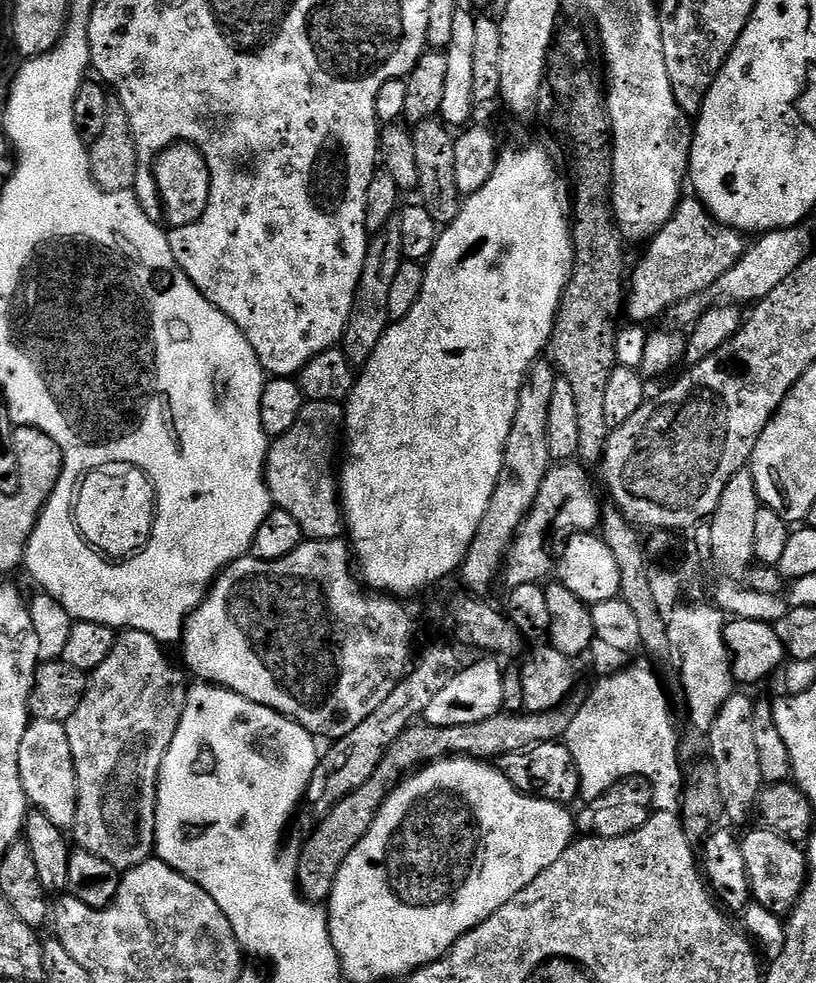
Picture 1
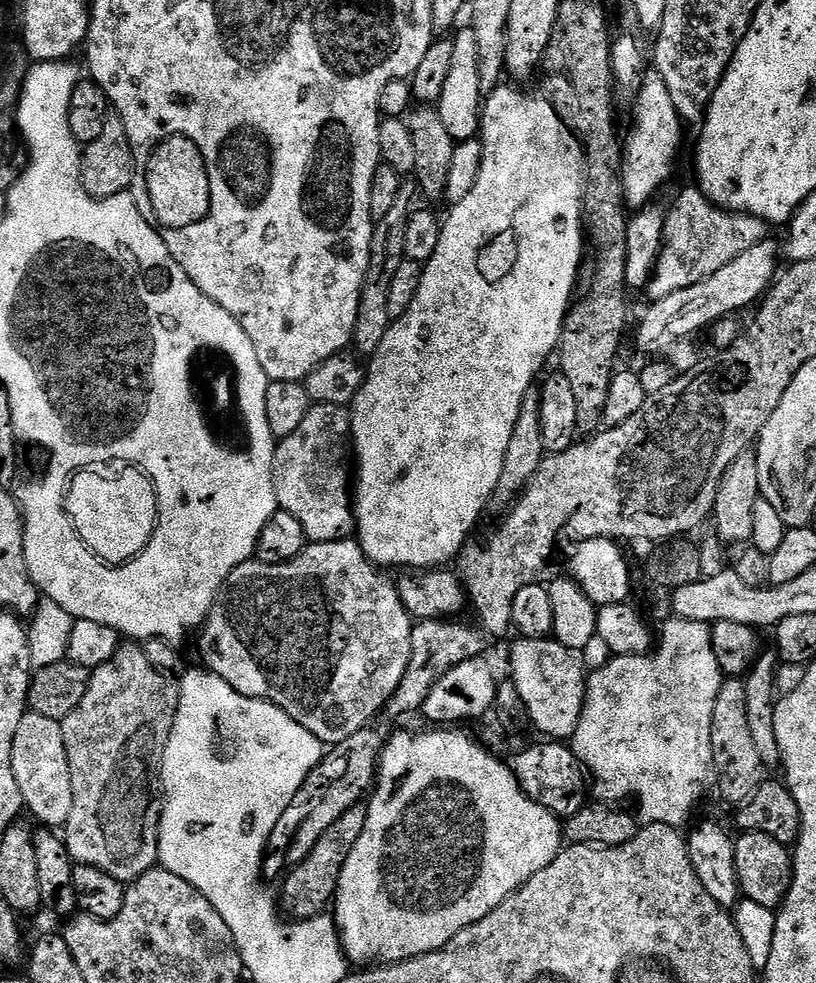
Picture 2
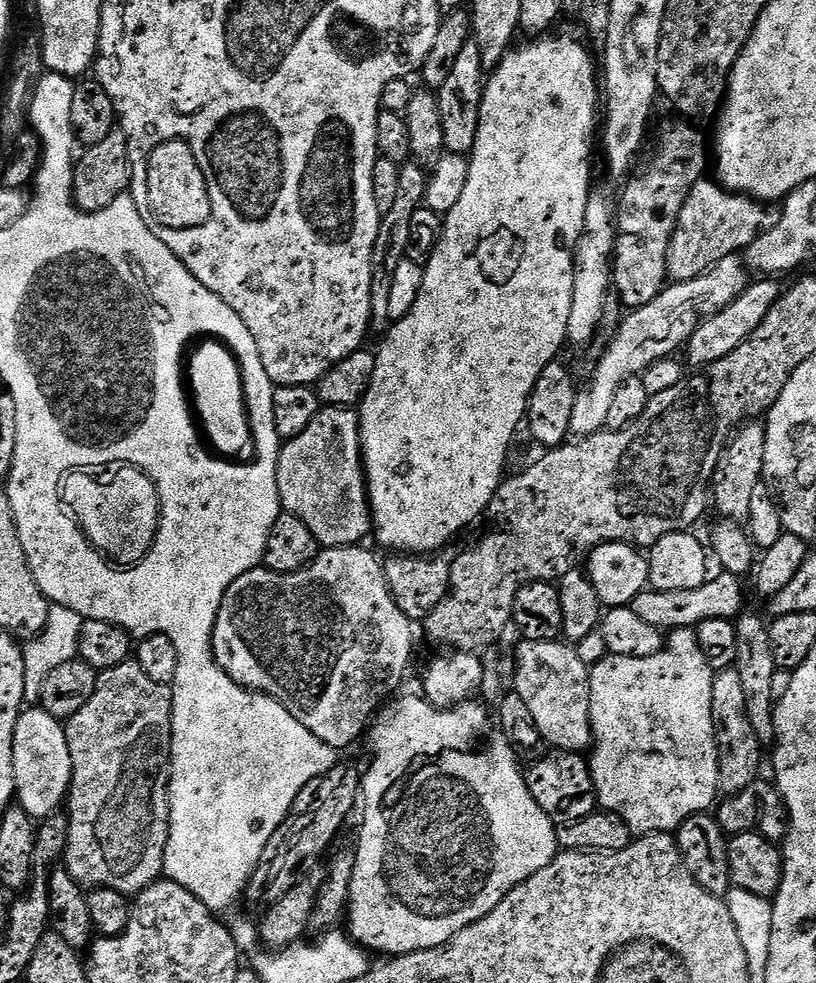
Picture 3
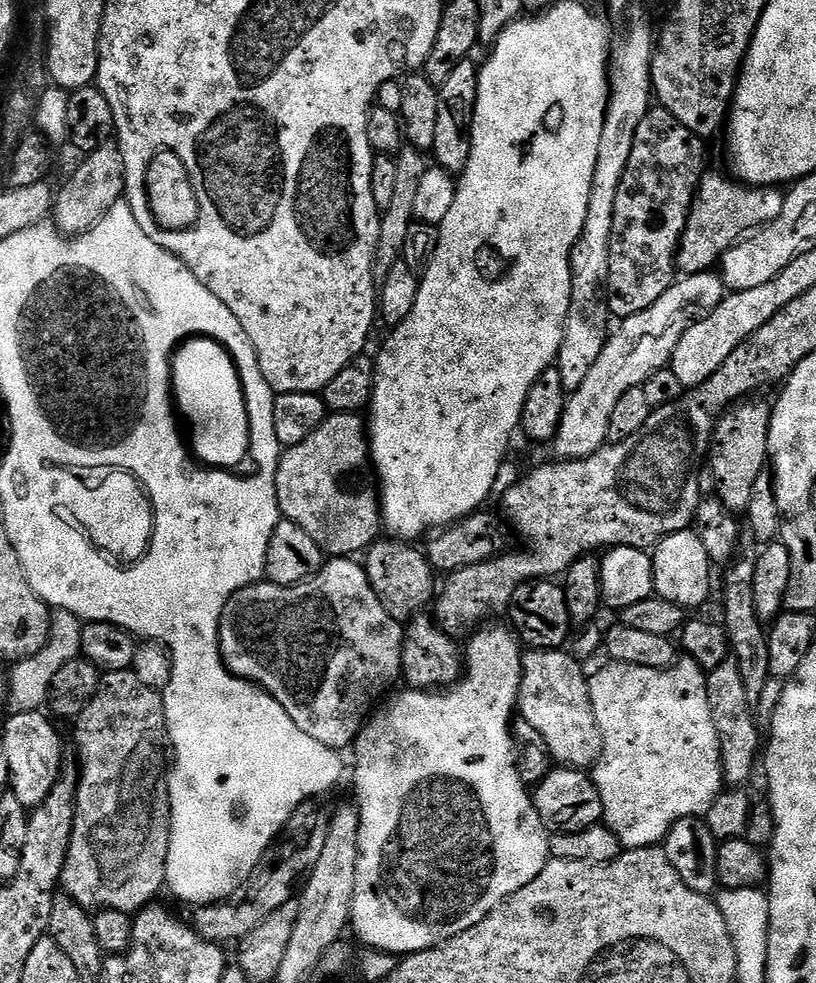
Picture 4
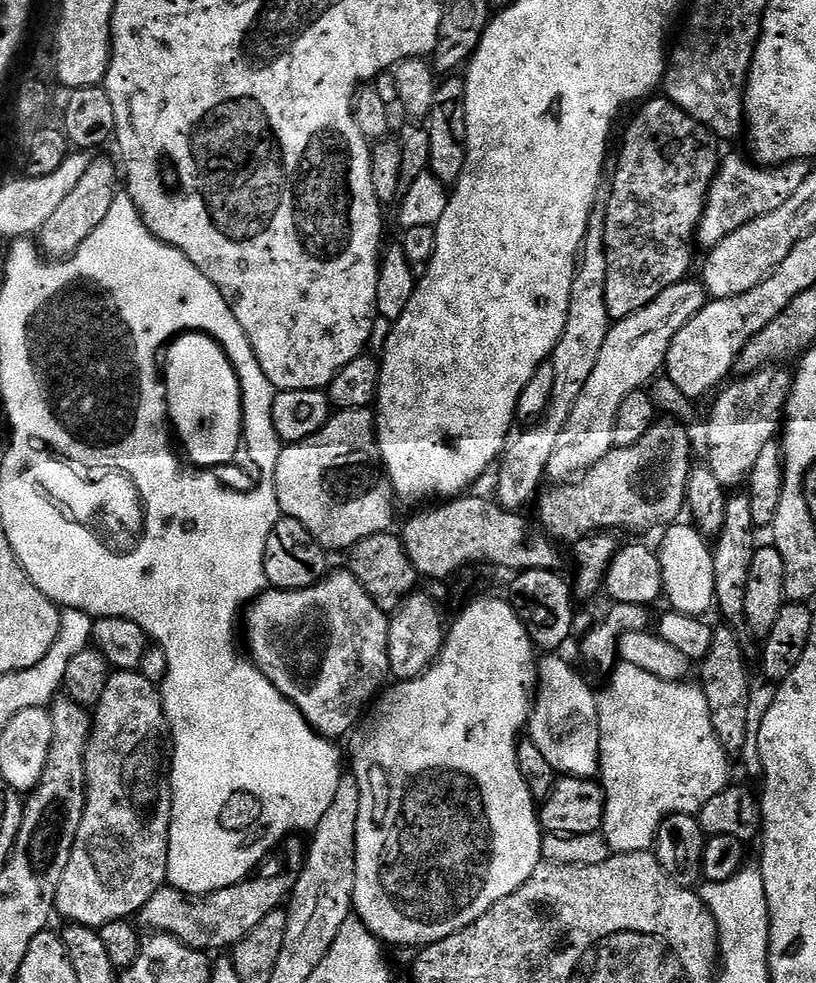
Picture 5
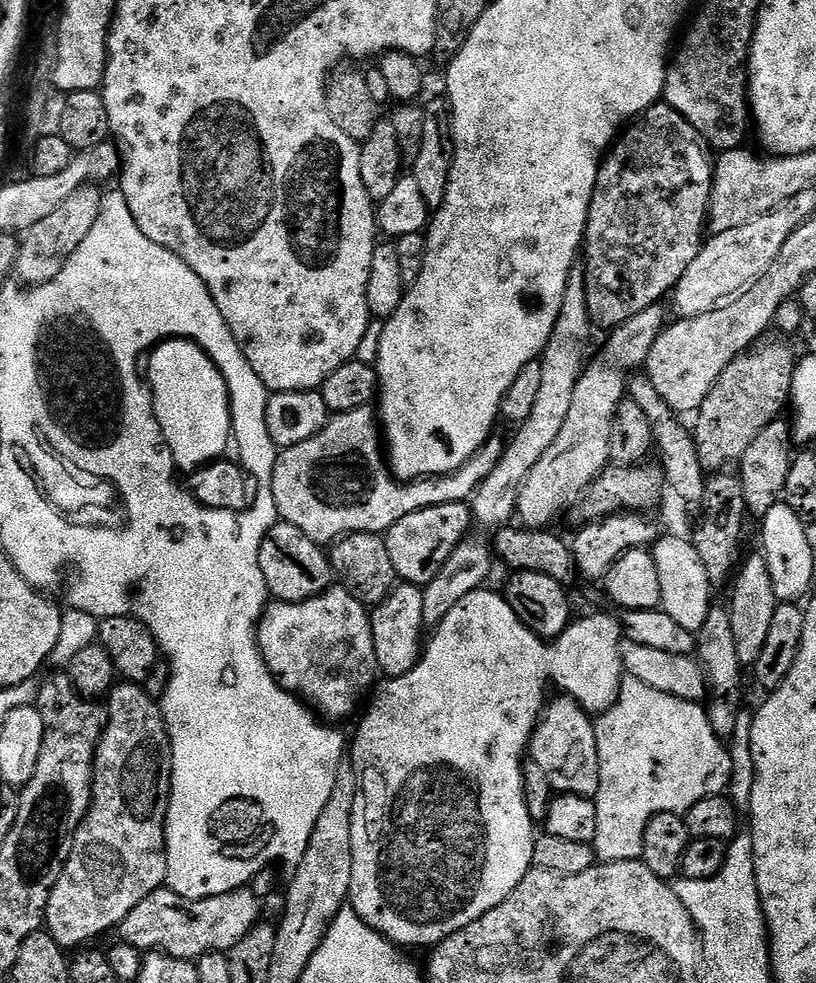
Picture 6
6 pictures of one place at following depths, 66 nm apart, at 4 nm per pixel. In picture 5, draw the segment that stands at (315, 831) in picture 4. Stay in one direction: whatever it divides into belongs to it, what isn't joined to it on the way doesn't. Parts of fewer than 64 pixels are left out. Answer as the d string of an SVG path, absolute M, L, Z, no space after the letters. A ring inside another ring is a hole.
M303 843L291 844L287 845L288 868L280 860L273 864L268 862L247 880L208 892L204 896L189 896L187 892L179 892L171 886L159 888L154 898L150 898L150 902L140 908L139 927L149 928L147 931L152 934L172 936L178 943L205 954L213 954L219 948L235 948L238 941L246 938L246 934L250 934L250 930L254 930L254 926L266 918L266 914L277 911L291 896L292 887L296 885L300 868L304 865L306 851Z

